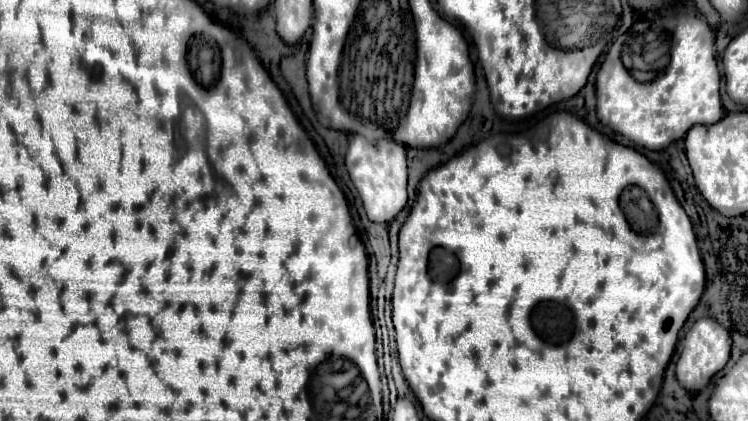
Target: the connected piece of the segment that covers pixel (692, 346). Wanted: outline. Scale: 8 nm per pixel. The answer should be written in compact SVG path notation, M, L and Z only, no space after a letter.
M713 318L697 320L693 324L693 328L687 332L687 336L683 338L683 350L681 350L681 356L677 360L677 370L675 370L679 384L687 392L701 392L703 388L707 388L711 378L719 370L725 368L729 354L731 354L729 332L725 332L725 328L721 328L721 324L717 324L717 320L713 320Z

